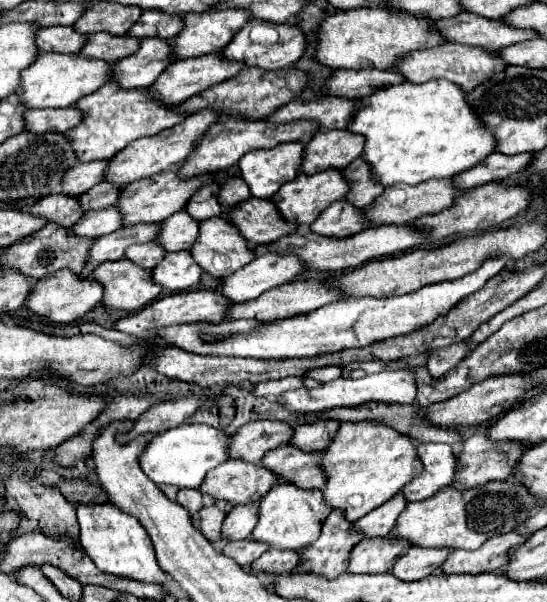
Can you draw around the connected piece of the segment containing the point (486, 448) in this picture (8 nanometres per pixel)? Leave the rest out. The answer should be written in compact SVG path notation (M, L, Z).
M484 431L472 435L464 445L458 455L458 467L456 467L456 479L452 481L452 487L466 491L490 481L502 481L508 475L514 473L516 463L520 461L524 449L518 443L492 443Z

